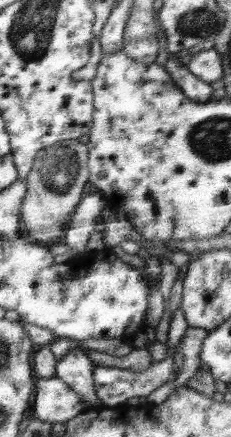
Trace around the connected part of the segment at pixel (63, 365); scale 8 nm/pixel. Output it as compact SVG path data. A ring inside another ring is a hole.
M72 349L67 355L63 356L55 366L55 376L65 381L81 398L84 399L88 409L93 409L102 404L100 396L95 393L93 385L93 369L95 363L87 357L83 349Z

